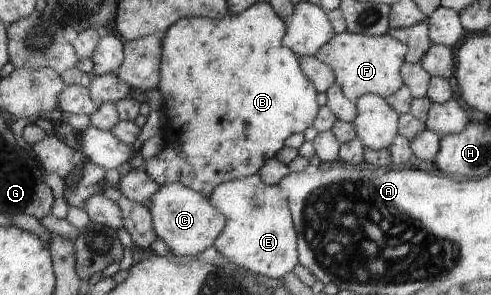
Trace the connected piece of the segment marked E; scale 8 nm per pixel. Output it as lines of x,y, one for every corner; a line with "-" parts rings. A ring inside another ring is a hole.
253,174
219,184
208,197
228,219
228,224
213,244
224,258
246,271
279,279
298,264
297,229
293,216
290,216
289,200
280,186
266,184
260,175

